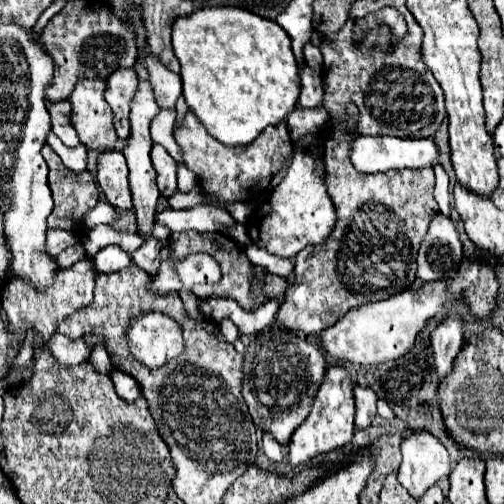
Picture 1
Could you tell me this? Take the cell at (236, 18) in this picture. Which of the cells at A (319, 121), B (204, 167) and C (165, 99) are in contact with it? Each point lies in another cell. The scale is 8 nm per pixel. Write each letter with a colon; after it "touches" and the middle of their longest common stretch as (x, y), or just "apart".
A: touches (290, 112)
B: touches (228, 144)
C: touches (181, 83)

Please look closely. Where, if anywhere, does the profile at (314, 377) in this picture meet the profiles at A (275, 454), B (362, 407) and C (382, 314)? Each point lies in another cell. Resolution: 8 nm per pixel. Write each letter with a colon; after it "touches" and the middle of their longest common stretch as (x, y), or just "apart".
A: touches (273, 437)
B: apart
C: touches (324, 351)

